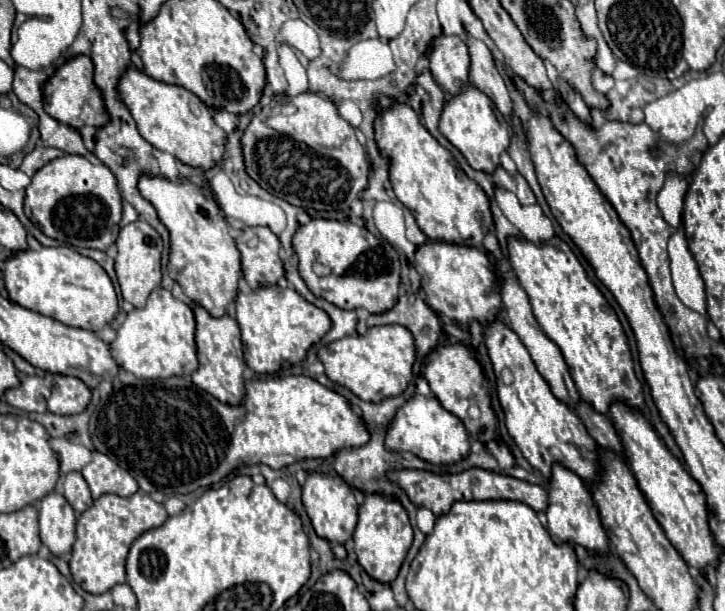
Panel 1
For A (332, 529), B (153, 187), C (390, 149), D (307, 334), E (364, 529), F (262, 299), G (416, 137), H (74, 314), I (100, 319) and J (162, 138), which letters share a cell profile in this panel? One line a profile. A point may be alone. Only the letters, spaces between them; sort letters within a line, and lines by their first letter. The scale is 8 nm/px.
A
B
C G
D F
E
H I
J

